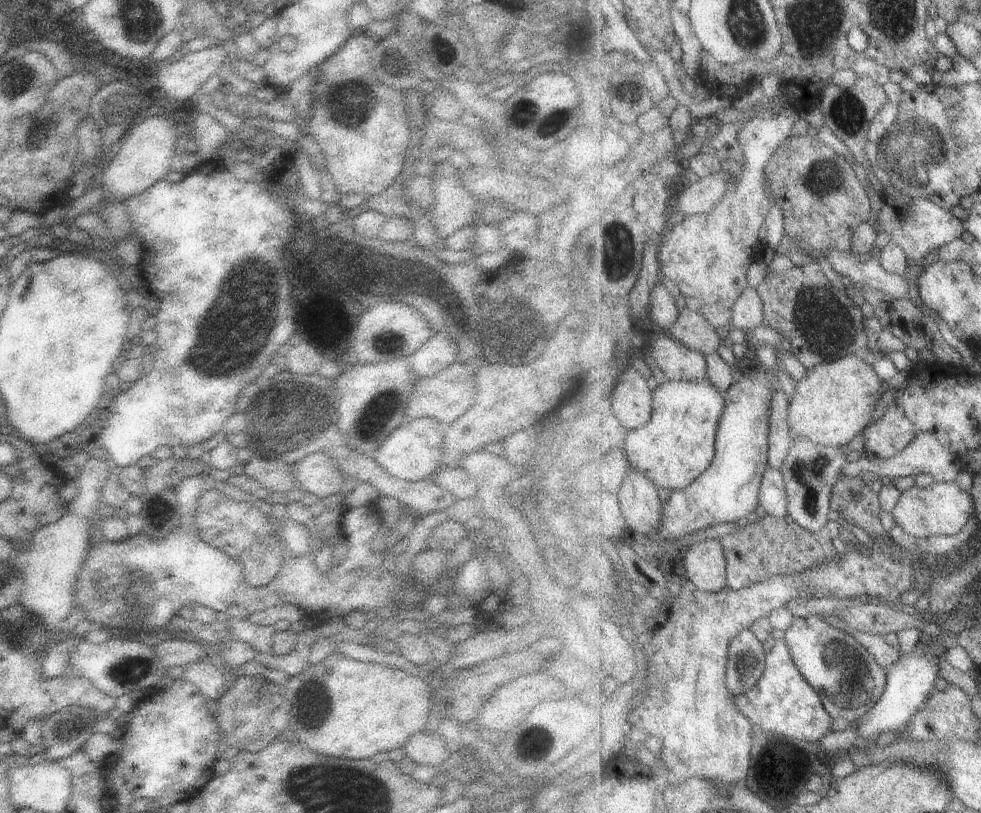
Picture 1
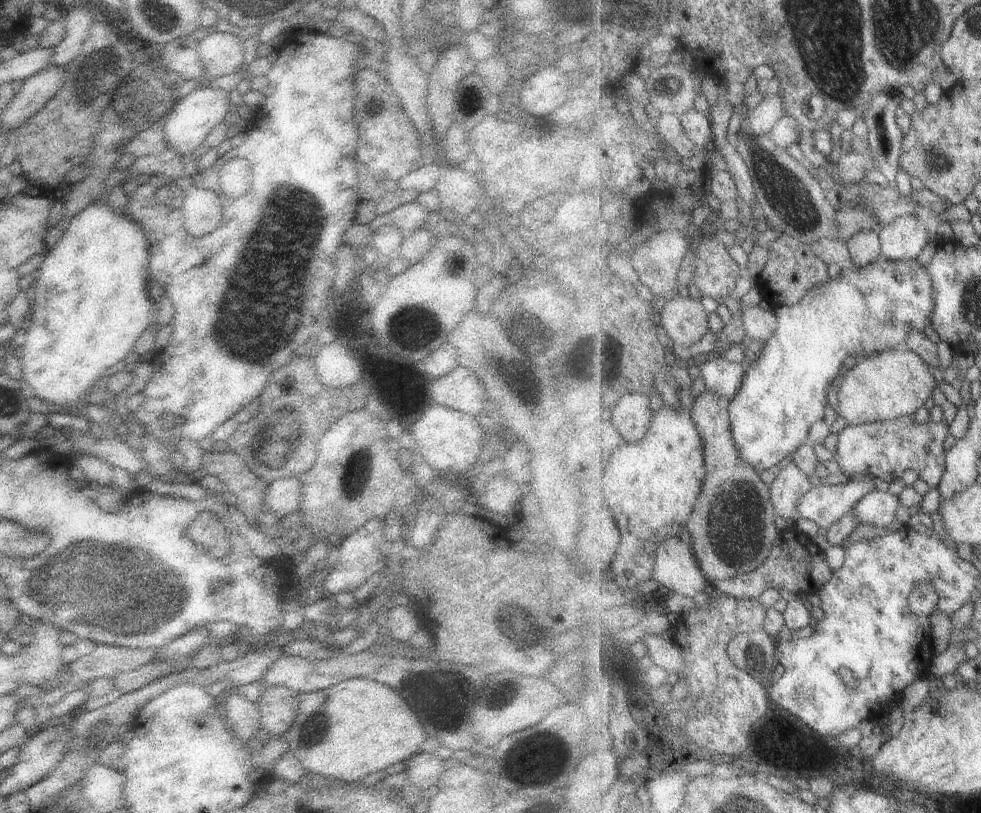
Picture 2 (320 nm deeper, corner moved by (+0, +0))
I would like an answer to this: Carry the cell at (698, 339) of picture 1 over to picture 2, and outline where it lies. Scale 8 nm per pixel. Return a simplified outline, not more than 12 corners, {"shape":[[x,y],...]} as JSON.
{"shape":[[695,298],[659,304],[660,325],[673,344],[689,347],[710,330]]}

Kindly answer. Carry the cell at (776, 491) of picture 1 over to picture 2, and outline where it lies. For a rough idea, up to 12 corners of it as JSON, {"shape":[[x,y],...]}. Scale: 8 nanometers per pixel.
{"shape":[[867,474],[847,484],[814,486],[801,518],[825,531],[876,490]]}

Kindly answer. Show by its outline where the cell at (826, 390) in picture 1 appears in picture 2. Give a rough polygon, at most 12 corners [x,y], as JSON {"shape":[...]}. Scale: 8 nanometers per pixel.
{"shape":[[883,350],[839,381],[847,425],[912,416],[937,380],[919,354]]}

